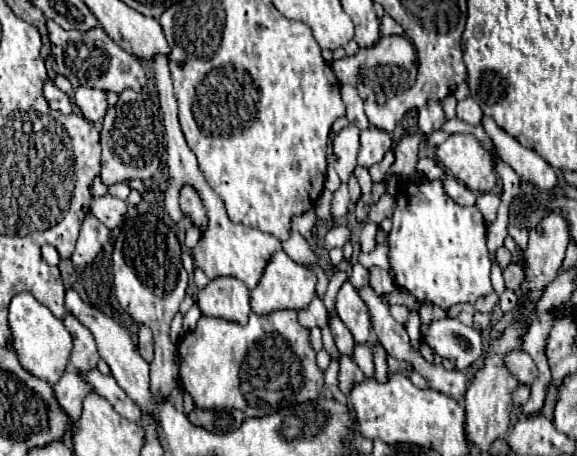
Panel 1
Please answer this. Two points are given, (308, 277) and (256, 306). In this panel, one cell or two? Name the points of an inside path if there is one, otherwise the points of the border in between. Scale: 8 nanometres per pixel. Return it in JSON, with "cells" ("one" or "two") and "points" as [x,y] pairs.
{"cells":"one","points":[[287,281],[277,286]]}

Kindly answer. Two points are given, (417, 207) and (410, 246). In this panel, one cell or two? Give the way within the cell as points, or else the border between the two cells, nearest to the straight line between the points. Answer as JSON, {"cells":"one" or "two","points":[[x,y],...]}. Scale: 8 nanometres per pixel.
{"cells":"one","points":[[416,239]]}

